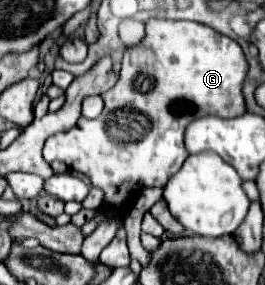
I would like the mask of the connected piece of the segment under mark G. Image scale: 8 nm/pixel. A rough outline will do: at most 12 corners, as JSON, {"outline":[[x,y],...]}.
{"outline":[[149,18],[103,112],[47,138],[119,220],[101,264],[129,266],[123,184],[161,188],[207,114],[245,114],[247,60],[199,22]]}

